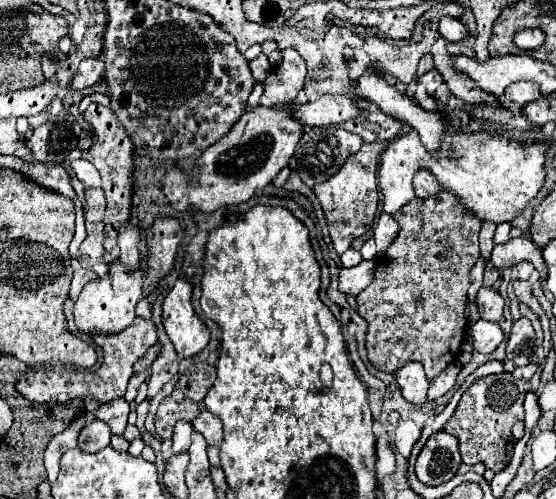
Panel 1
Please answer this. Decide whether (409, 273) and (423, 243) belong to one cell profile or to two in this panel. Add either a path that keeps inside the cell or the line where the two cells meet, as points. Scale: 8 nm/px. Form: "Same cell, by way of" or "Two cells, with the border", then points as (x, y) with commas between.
Same cell, by way of (411, 273)

